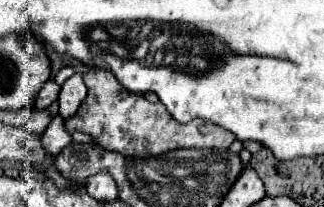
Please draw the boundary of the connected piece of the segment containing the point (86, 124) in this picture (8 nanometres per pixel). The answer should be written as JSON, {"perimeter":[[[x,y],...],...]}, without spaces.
{"perimeter":[[[89,69],[83,77],[89,93],[81,103],[77,115],[65,123],[65,129],[95,137],[95,141],[107,151],[117,151],[125,157],[147,157],[183,147],[227,149],[235,141],[235,135],[231,131],[225,131],[215,123],[205,123],[205,119],[193,119],[183,125],[177,123],[161,101],[149,103],[143,95],[125,91],[125,87],[117,83],[117,77],[111,71]]]}

